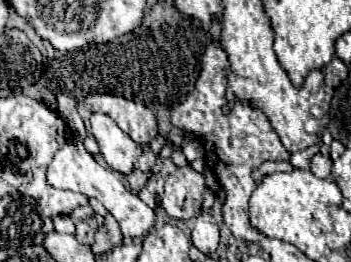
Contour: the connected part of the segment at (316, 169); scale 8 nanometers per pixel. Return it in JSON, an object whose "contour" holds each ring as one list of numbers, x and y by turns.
{"contour":[[317,154,313,156,313,162,311,162,311,172,317,176,317,178,329,178,331,176,331,158,323,156,323,154]]}

